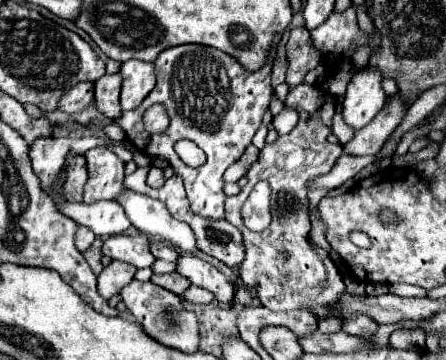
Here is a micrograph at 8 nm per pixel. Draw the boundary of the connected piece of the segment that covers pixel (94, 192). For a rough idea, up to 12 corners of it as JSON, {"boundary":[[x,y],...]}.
{"boundary":[[107,146],[87,154],[83,202],[123,192],[125,162]]}

